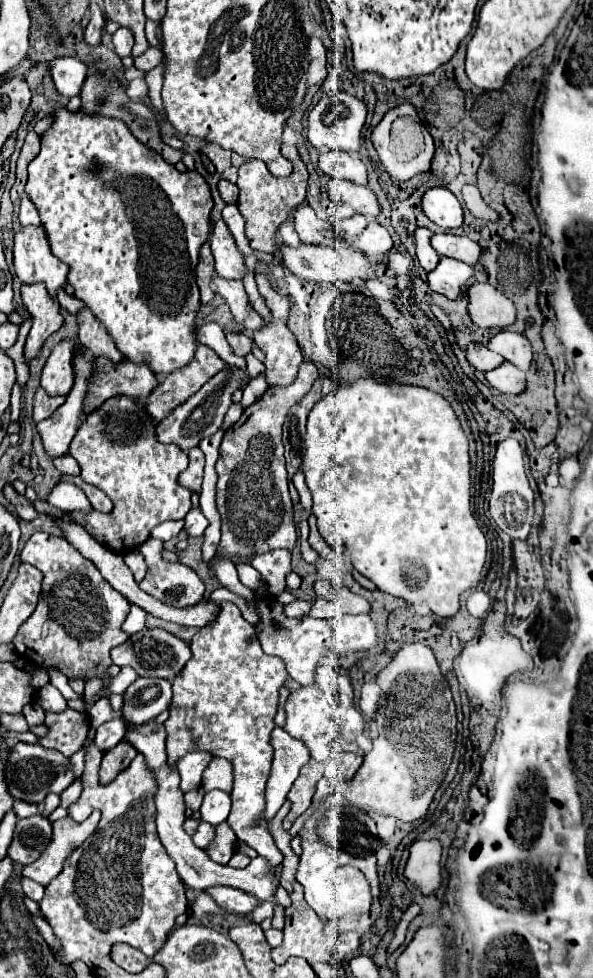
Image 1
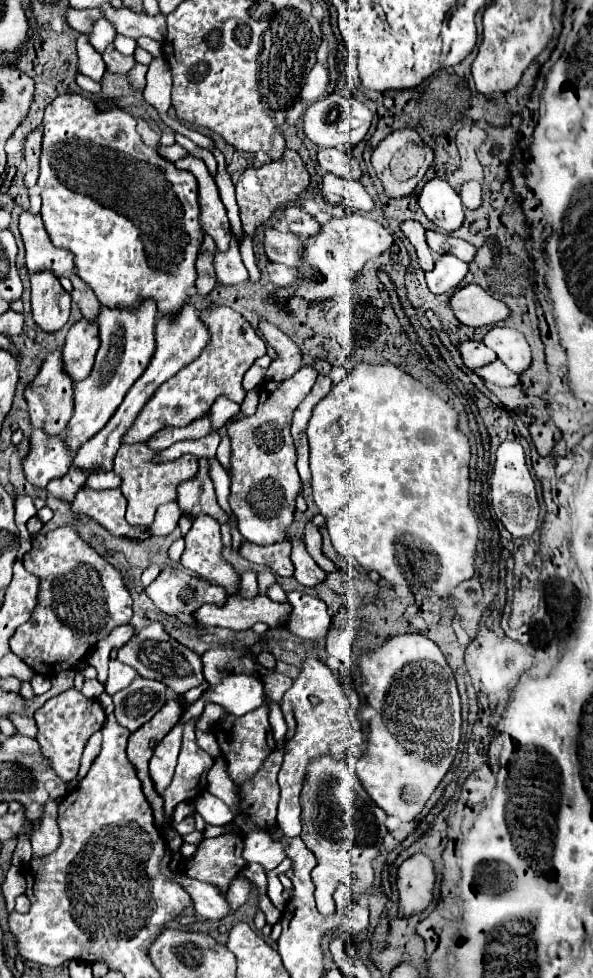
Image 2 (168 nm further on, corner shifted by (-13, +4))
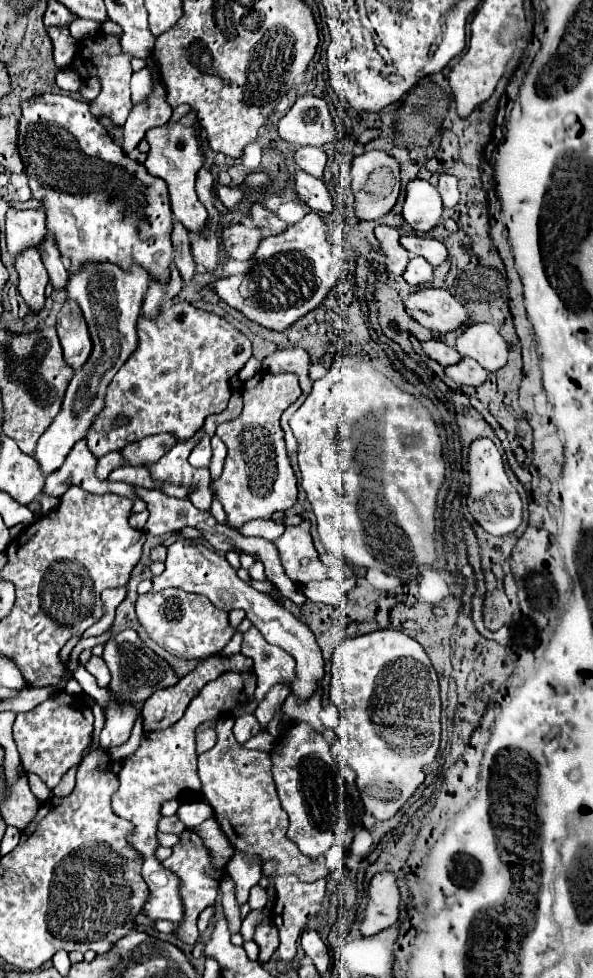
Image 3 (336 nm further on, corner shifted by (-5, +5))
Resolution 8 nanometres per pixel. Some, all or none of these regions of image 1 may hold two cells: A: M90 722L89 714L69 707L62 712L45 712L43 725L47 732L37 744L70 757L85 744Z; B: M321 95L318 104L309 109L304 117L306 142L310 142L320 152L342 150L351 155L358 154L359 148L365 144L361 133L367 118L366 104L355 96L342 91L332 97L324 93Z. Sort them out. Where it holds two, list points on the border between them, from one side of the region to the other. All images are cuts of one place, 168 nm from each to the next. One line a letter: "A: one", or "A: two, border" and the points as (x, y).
A: one
B: one

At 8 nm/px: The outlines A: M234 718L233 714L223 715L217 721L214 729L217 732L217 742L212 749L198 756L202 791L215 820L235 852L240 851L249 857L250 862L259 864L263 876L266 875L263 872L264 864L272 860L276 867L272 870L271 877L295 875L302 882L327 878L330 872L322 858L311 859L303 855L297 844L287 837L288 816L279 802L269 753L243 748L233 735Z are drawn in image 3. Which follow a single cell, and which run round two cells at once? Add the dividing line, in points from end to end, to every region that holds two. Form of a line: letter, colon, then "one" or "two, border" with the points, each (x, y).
A: one

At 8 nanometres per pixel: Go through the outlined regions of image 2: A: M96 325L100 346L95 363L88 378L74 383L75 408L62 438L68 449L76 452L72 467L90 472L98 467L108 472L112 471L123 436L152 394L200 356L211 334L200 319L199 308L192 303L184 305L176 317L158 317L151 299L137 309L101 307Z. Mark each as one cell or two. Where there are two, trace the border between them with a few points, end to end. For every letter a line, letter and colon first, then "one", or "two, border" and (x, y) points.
A: two, border (158, 317), (154, 326), (155, 349), (145, 370), (128, 388), (108, 421), (75, 451)

